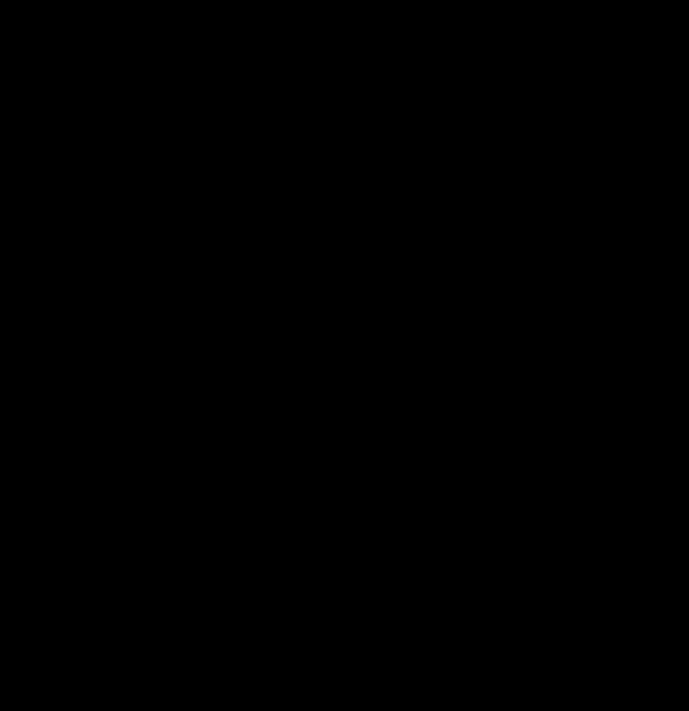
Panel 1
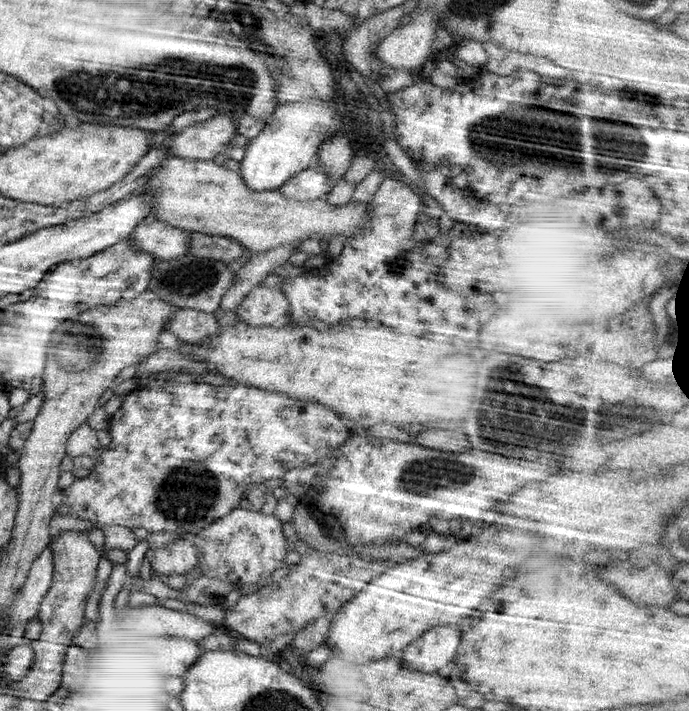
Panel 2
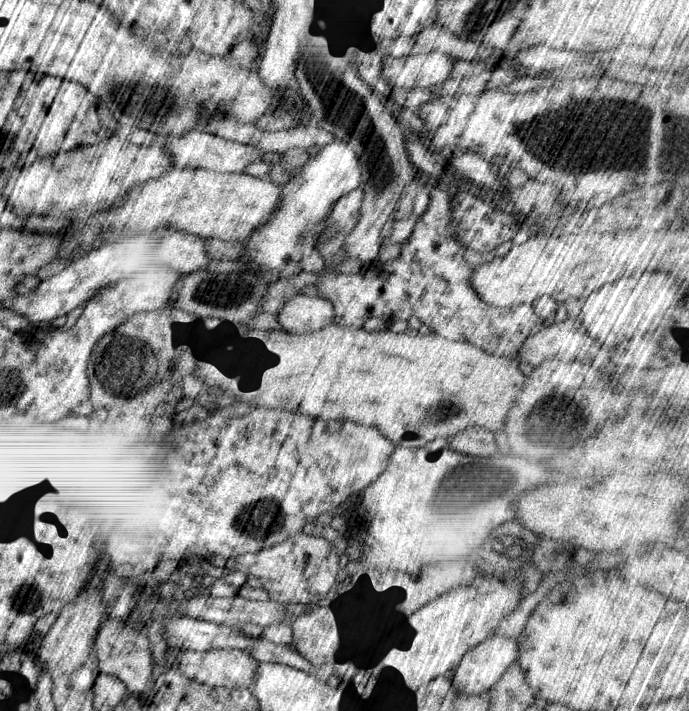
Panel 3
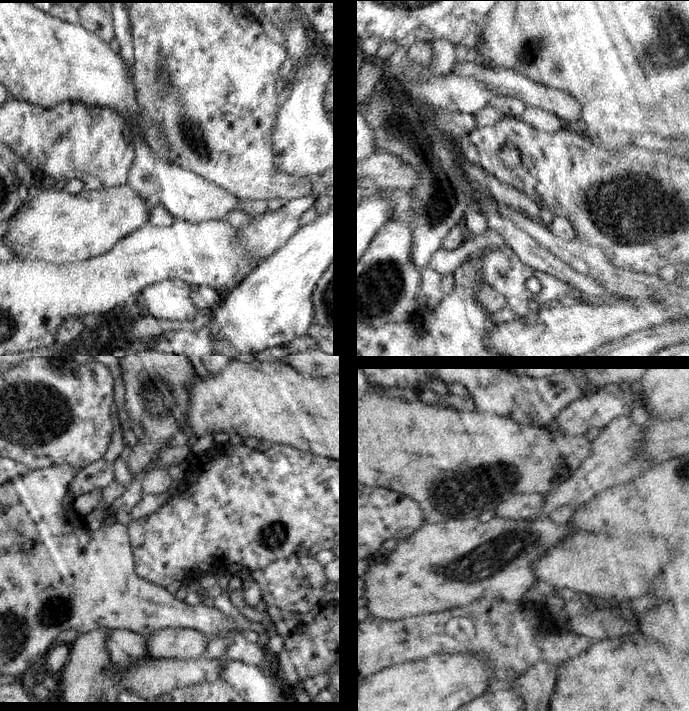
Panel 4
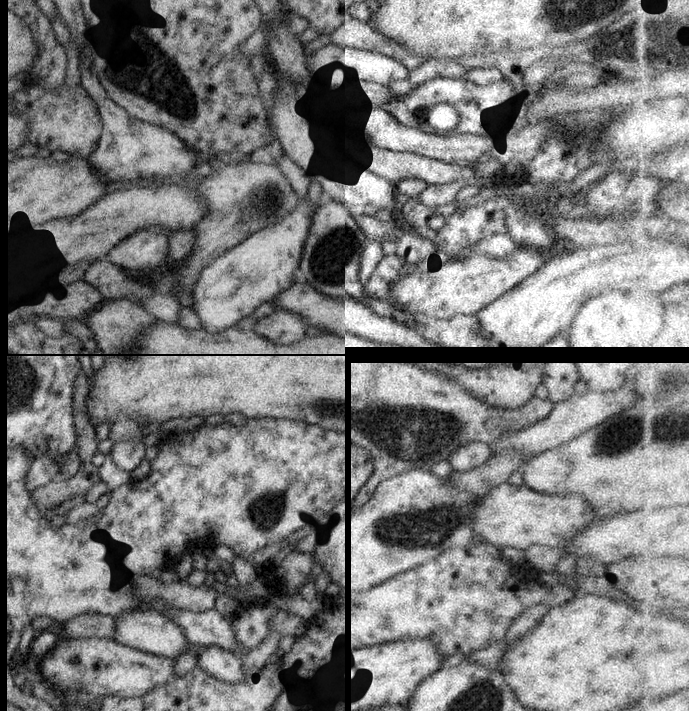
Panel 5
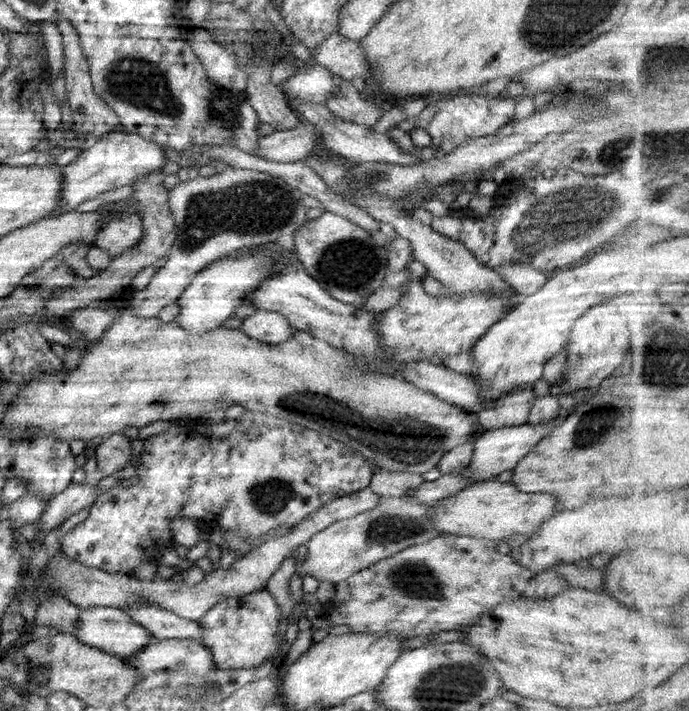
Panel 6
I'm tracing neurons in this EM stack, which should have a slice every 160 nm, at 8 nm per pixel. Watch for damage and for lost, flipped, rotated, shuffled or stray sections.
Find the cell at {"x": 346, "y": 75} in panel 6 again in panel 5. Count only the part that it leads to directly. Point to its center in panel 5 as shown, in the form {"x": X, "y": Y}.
{"x": 359, "y": 36}

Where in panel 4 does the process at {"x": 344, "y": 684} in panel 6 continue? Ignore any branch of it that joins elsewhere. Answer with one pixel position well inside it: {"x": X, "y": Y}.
{"x": 424, "y": 694}

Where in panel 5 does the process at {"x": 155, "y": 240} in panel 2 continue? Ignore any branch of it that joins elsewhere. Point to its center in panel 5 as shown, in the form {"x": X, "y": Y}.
{"x": 148, "y": 249}

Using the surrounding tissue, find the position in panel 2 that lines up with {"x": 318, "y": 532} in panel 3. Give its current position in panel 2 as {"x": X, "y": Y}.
{"x": 253, "y": 513}

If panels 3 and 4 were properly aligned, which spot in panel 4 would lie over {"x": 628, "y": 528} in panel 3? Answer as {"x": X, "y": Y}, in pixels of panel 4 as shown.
{"x": 677, "y": 584}

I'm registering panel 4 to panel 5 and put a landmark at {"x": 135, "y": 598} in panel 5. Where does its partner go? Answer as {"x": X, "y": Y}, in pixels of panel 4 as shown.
{"x": 145, "y": 609}

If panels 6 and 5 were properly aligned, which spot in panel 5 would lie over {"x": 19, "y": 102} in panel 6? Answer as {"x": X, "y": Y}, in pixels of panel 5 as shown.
{"x": 23, "y": 94}

